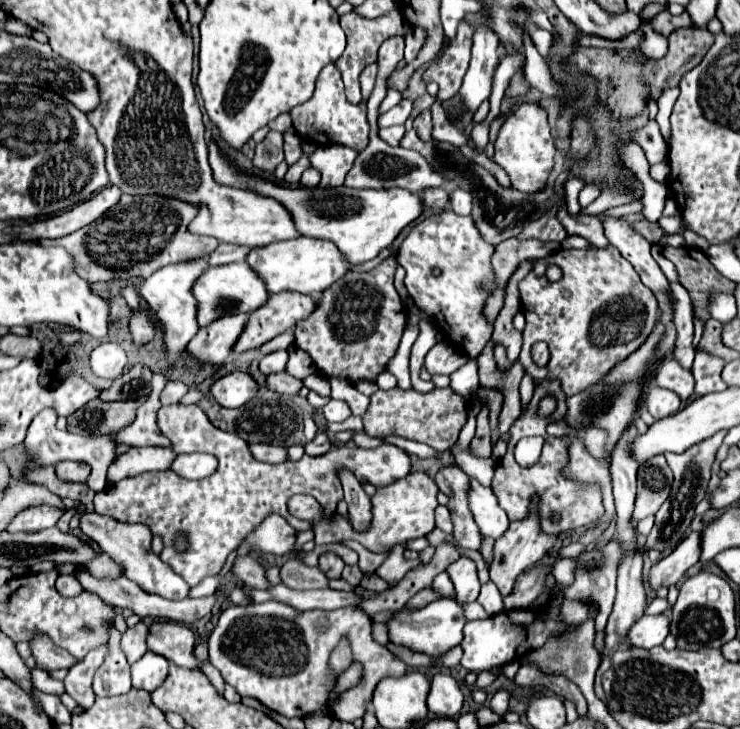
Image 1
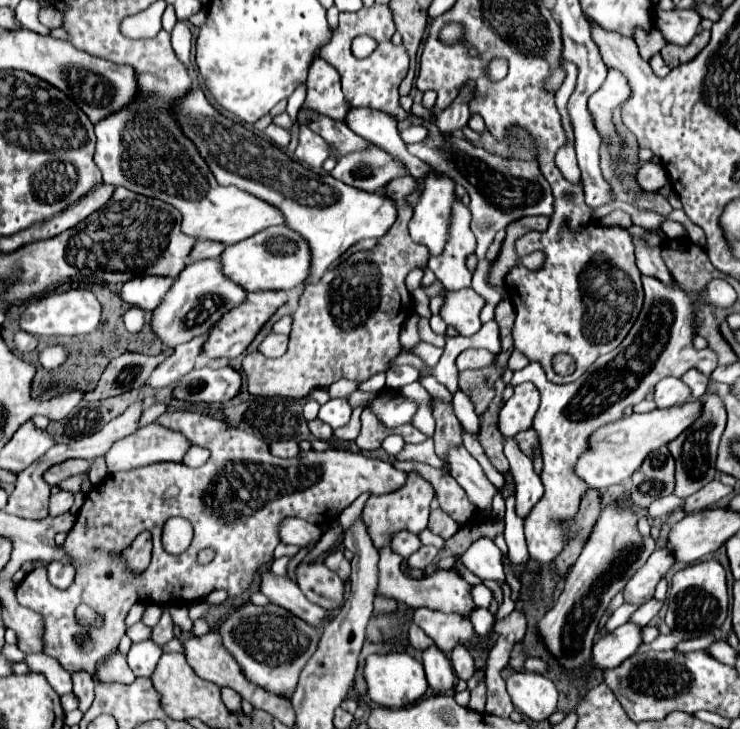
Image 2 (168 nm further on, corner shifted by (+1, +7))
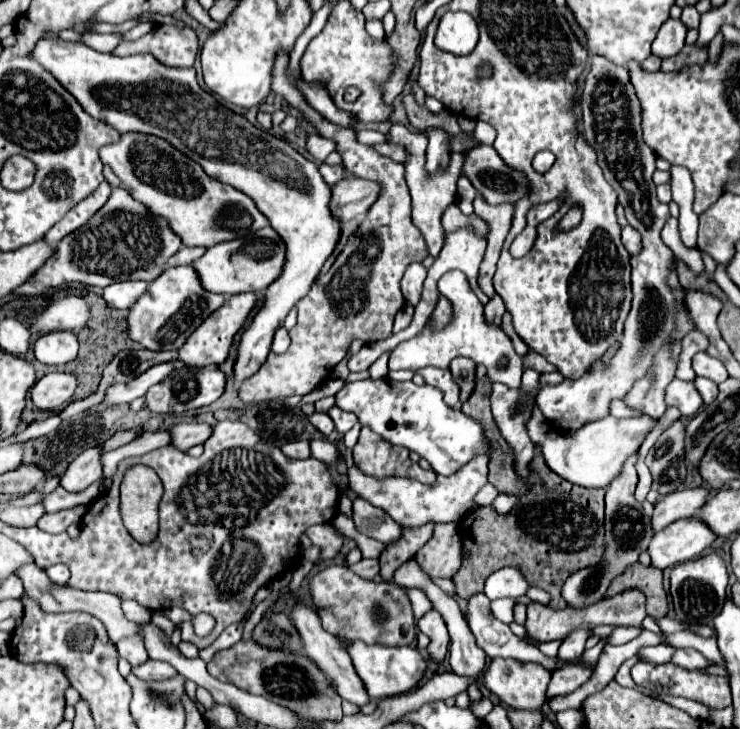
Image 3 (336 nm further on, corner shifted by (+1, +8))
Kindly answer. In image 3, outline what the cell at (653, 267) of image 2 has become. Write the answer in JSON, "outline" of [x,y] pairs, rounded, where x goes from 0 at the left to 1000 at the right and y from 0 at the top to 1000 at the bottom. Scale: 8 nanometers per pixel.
{"outline":[[[854,310],[841,313],[841,332],[851,348],[862,348],[868,343],[868,324]]]}

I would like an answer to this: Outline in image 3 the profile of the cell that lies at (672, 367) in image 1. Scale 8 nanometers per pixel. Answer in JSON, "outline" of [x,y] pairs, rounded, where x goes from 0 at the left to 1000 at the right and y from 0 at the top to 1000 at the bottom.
{"outline":[[[941,516],[938,527],[941,527],[941,532],[943,532],[943,538],[946,538],[949,549],[951,549],[951,554],[959,554],[970,543],[970,529],[962,521],[957,521],[951,516]]]}

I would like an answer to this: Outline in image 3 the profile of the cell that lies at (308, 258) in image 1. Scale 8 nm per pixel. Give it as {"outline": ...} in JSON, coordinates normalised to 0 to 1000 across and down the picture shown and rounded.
{"outline":[[[354,313],[343,321],[300,332],[278,343],[273,354],[268,354],[268,379],[273,381],[273,392],[284,401],[295,403],[327,403],[327,401],[354,401],[370,384],[378,381],[386,362],[386,335],[376,324],[370,313]]]}

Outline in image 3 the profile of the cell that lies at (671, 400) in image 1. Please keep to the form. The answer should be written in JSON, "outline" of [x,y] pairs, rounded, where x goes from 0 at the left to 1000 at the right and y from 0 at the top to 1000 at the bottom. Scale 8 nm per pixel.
{"outline":[[[911,519],[900,529],[900,554],[916,560],[924,573],[935,573],[946,562],[949,546],[946,546],[938,524]]]}

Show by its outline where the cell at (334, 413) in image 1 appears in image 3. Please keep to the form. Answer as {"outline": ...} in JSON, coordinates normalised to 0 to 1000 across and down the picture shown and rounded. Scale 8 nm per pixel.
{"outline":[[[449,557],[449,560],[443,562],[443,571],[451,576],[454,590],[457,590],[459,595],[468,595],[468,593],[484,579],[484,573],[478,573],[478,568],[465,565],[465,562],[459,562],[457,557]]]}

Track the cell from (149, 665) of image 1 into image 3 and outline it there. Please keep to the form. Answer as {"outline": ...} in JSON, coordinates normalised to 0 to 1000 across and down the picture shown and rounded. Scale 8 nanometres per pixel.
{"outline":[[[181,872],[181,875],[168,875],[165,881],[159,881],[159,894],[165,903],[170,903],[178,914],[189,914],[200,905],[200,897],[197,897],[197,889],[195,889],[195,881]]]}

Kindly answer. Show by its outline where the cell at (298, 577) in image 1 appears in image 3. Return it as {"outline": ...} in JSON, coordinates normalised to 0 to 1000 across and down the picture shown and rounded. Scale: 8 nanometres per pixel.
{"outline":[[[443,776],[419,793],[419,815],[432,842],[435,861],[451,872],[514,886],[551,886],[559,878],[562,859],[557,829],[549,807],[532,798],[492,796],[468,776]]]}

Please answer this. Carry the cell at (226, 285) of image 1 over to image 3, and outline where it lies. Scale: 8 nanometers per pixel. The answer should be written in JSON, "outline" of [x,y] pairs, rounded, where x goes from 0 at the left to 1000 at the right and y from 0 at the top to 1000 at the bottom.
{"outline":[[[262,365],[227,368],[216,381],[203,387],[203,398],[184,414],[181,422],[176,422],[176,464],[200,480],[243,480],[257,458],[300,417],[303,406],[276,398]]]}

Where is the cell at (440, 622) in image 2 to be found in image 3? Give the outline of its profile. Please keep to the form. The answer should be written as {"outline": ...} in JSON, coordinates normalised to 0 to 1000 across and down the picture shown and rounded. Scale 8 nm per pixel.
{"outline":[[[554,807],[554,809],[551,809],[551,820],[554,820],[554,826],[557,826],[559,845],[573,845],[576,840],[581,840],[581,837],[584,837],[581,823],[578,823],[578,820],[576,820],[576,815],[570,815],[568,809]]]}

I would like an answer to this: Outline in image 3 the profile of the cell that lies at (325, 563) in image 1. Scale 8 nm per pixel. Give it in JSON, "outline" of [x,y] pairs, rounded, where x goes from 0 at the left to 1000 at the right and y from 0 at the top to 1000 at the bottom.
{"outline":[[[489,765],[484,774],[470,774],[470,779],[484,787],[486,793],[495,793],[495,796],[505,796],[514,785],[514,776],[511,776],[511,768],[503,768],[503,765]]]}

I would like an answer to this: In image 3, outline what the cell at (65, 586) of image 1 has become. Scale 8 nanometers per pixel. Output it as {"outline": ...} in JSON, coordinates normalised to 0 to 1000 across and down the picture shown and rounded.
{"outline":[[[76,774],[76,776],[68,776],[68,779],[62,779],[62,787],[65,787],[65,793],[73,798],[73,801],[89,801],[92,798],[92,793],[95,793],[95,785],[92,785],[92,779],[86,776],[86,774]]]}

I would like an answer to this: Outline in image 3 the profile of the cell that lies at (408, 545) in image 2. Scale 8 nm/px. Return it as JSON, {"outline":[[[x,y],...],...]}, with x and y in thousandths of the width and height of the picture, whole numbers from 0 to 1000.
{"outline":[[[492,683],[478,686],[478,719],[484,730],[519,746],[532,746],[543,738],[543,724],[516,697],[503,694]]]}

